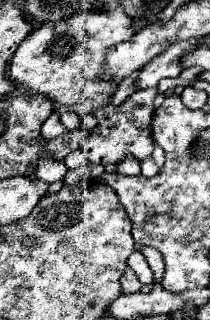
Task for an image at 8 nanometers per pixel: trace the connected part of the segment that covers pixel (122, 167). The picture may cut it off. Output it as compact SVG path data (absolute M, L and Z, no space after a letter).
M127 155L121 163L119 163L119 173L141 173L141 161Z

